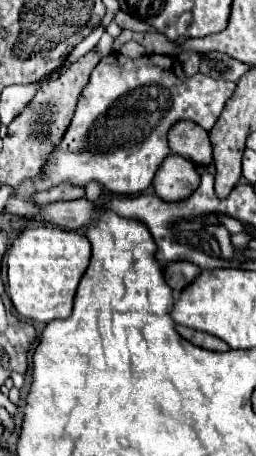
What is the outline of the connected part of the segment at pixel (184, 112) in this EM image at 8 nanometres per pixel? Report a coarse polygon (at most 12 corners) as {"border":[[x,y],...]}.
{"border":[[106,55],[40,177],[150,187],[180,119],[210,131],[236,83]]}

